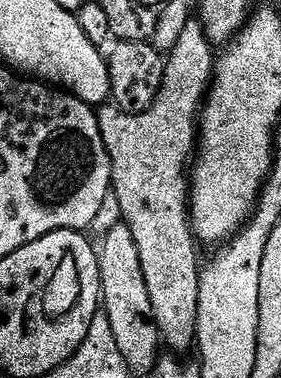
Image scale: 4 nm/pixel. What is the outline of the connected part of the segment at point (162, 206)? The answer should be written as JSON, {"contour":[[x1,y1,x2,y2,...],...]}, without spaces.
{"contour":[[198,20,187,21,186,27,180,32,180,38,176,40,173,48,168,51,168,57,165,59,166,71,162,77,162,87,158,89,158,94,154,97,154,102,150,104,142,114,123,114,117,106,106,104,97,111,98,128,102,133,102,143,110,157,110,180,112,183,112,197,118,204,118,212,121,221,130,230,131,238,135,244,135,250,139,256,140,268,143,272,144,284,148,292,150,301,150,313,154,320,154,325,158,327,158,332,164,346,170,352,182,352,195,345,196,335,198,333,198,280,200,277,200,261,198,262,198,250,194,231,190,228,190,211,188,209,188,163,196,150,196,119,200,114,200,107,208,93,208,87,212,81,212,73,216,61,215,51,212,49,212,43,206,37,205,29]]}

